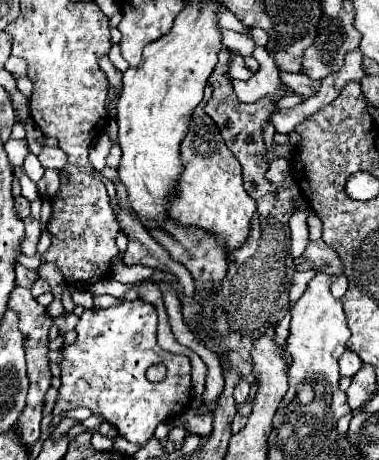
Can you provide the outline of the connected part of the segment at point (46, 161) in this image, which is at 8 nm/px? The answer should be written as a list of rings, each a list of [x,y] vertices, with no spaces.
[[[43,148],[41,150],[41,154],[39,154],[39,162],[41,162],[41,166],[45,168],[45,170],[61,170],[63,166],[65,166],[65,162],[67,162],[67,156],[63,154],[63,150],[61,148]]]

